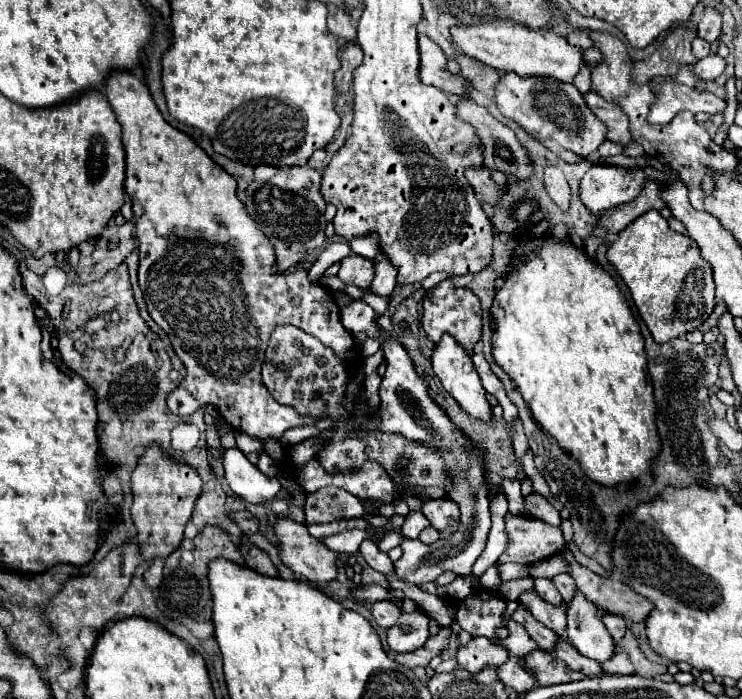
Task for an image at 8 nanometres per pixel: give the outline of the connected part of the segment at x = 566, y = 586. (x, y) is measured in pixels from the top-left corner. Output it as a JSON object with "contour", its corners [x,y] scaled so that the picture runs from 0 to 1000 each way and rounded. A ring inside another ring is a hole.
{"contour":[[[752,821],[752,827],[744,827],[744,830],[747,830],[747,835],[749,835],[752,847],[757,850],[760,861],[771,858],[771,853],[774,853],[774,844],[776,844],[776,835],[774,835],[771,824],[765,824],[765,821]]]}

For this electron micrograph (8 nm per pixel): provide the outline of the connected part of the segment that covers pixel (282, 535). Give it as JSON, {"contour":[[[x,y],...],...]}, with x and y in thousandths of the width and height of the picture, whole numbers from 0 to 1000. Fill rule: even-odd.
{"contour":[[[377,741],[369,764],[377,773],[377,798],[394,818],[407,821],[420,835],[445,833],[453,824],[453,790],[420,770],[410,750]]]}

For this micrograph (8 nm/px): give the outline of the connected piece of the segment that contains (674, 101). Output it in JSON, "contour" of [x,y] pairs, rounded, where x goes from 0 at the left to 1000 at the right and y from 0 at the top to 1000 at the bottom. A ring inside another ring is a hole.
{"contour":[[[898,114],[895,120],[876,117],[887,134],[887,143],[876,155],[873,175],[879,177],[900,177],[914,160],[930,157],[935,163],[954,160],[954,163],[976,163],[978,143],[968,140],[957,132],[943,132],[938,126],[919,123],[908,114]]]}

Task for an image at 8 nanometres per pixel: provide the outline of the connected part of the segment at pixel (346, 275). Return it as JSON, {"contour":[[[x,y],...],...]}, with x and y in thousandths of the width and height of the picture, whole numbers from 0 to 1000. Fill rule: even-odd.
{"contour":[[[480,363],[464,369],[458,375],[458,401],[464,406],[477,406],[482,412],[496,412],[501,398],[504,398],[504,378],[499,372],[491,372]]]}

